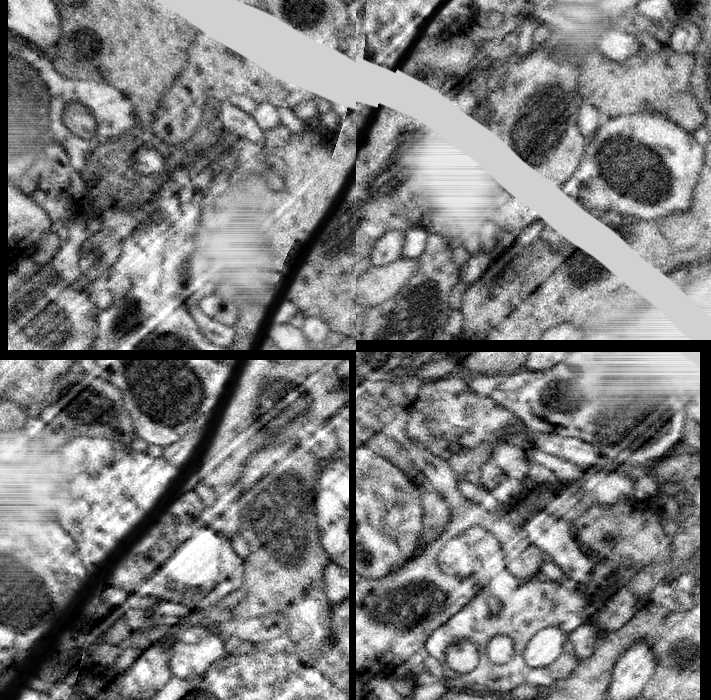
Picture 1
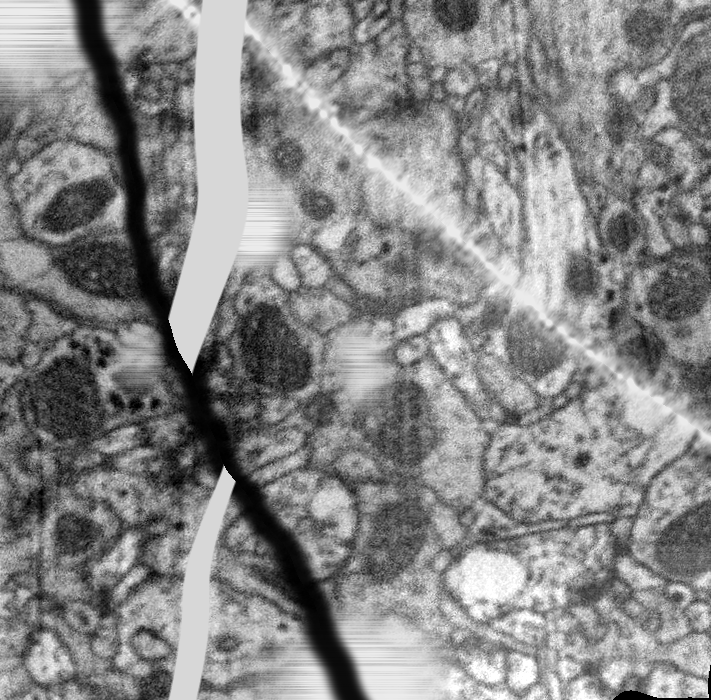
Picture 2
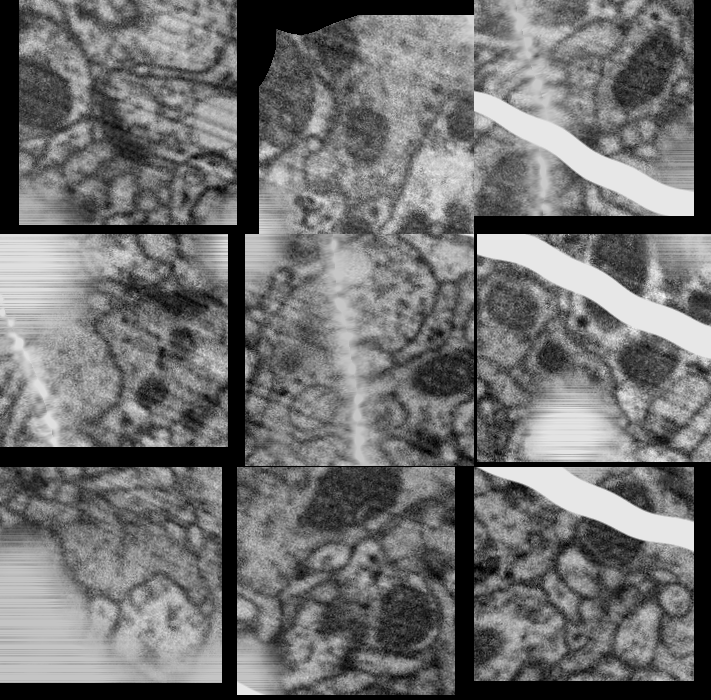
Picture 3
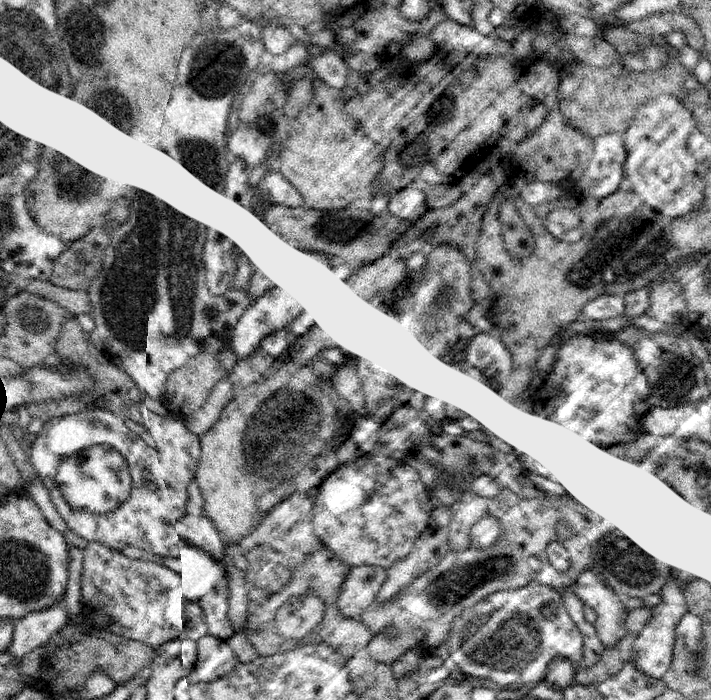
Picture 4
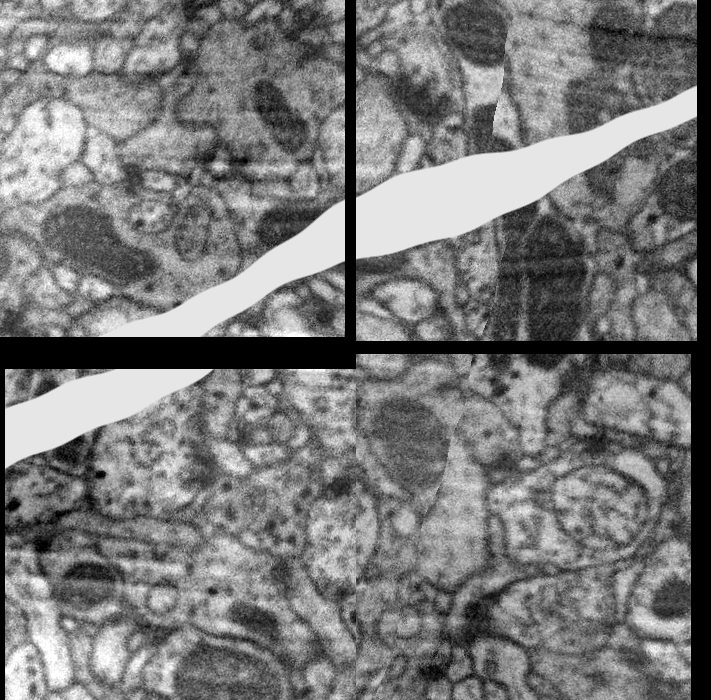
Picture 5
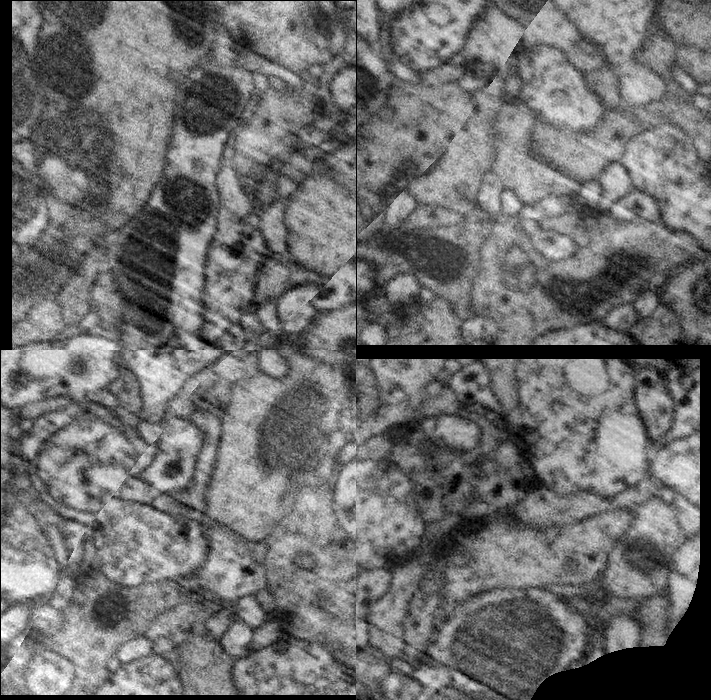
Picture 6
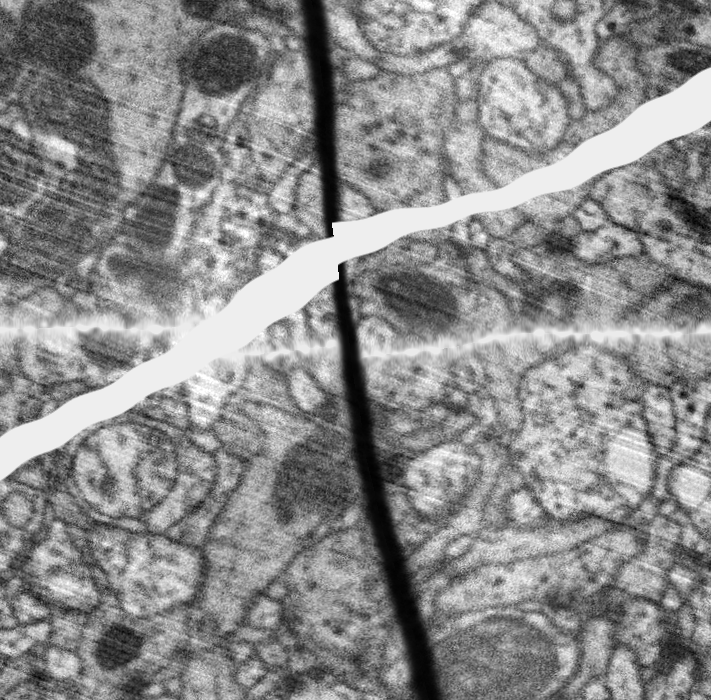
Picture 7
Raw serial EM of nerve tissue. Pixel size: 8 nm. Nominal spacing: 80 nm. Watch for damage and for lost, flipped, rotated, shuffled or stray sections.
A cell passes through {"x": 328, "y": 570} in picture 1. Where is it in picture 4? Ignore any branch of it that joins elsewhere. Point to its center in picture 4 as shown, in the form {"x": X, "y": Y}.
{"x": 363, "y": 584}

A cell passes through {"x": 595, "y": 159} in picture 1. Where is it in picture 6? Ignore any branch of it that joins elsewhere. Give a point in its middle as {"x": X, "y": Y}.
{"x": 663, "y": 162}

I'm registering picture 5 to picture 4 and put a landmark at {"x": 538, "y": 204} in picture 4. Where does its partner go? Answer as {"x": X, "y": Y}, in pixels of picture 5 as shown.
{"x": 174, "y": 200}

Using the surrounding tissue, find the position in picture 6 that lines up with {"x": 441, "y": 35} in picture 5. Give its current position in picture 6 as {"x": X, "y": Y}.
{"x": 241, "y": 115}

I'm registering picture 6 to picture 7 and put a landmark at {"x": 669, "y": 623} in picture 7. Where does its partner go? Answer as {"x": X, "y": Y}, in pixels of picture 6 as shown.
{"x": 668, "y": 610}

